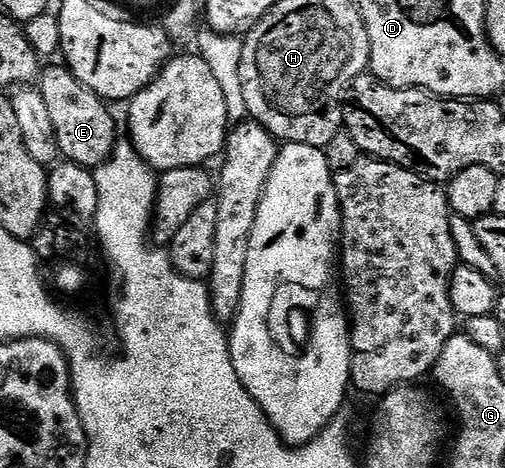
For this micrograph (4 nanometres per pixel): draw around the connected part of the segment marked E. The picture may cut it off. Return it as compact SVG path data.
M66 66L43 69L38 87L46 106L50 109L50 118L54 121L54 134L58 134L60 155L69 164L77 164L89 170L95 170L105 164L116 151L116 120L112 117L109 105L90 86L82 86L78 78Z

